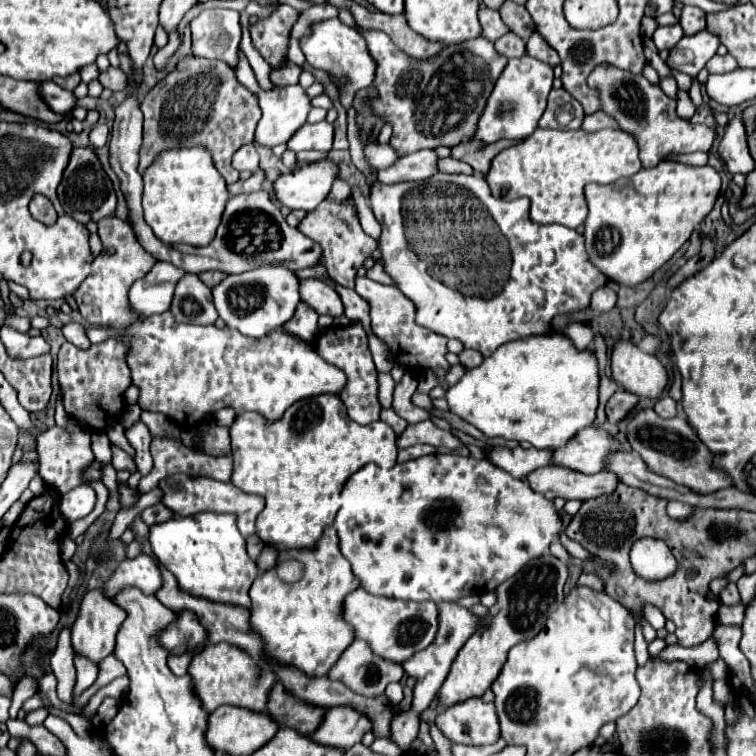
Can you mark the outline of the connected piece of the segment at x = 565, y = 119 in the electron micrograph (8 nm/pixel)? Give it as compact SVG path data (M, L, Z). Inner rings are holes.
M552 90L548 96L548 108L540 118L540 128L552 130L578 130L582 126L584 112L570 94L564 90Z

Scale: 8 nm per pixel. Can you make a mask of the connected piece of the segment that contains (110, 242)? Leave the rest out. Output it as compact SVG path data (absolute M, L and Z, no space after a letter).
M116 216L102 218L102 222L98 222L98 236L102 240L102 252L100 252L100 256L94 258L92 272L82 282L82 286L74 292L74 298L76 298L80 314L90 324L100 324L100 326L110 326L110 328L124 328L124 326L140 320L136 314L130 312L128 290L130 290L132 282L146 276L156 262L136 242L136 236L132 232L130 224L116 218Z

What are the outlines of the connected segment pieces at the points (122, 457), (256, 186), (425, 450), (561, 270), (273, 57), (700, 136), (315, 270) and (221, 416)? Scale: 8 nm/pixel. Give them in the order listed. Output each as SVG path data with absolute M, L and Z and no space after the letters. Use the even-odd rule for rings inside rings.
M112 444L112 466L116 470L130 470L130 472L136 470L134 458L130 458L124 450L118 450L118 446L114 446L114 444Z
M258 170L258 172L254 172L248 180L238 180L238 182L234 182L234 184L230 184L230 186L228 186L228 192L230 192L230 196L258 192L258 190L260 190L262 180L264 180L264 172L262 172L262 170Z
M416 444L416 446L408 446L404 450L398 452L398 462L406 462L406 460L412 460L412 458L420 458L420 456L426 456L426 454L434 454L436 448L434 446L428 446L428 444Z
M436 174L436 178L430 180L422 180L422 182L398 182L398 184L380 184L374 182L372 190L370 190L370 206L374 210L376 220L382 226L382 238L380 238L380 250L382 256L386 260L384 268L386 272L394 278L396 286L404 292L404 296L408 300L414 302L416 306L416 322L432 332L438 332L446 338L456 338L464 344L464 348L472 348L478 350L482 356L490 356L498 346L510 342L510 340L518 340L518 338L526 338L526 336L538 336L538 334L550 334L552 332L552 318L558 314L572 314L572 312L590 312L590 296L594 290L602 288L608 284L608 278L596 270L594 266L590 266L590 260L586 256L586 248L584 248L584 238L576 232L570 230L566 226L558 226L558 224L534 224L528 216L528 206L530 202L526 198L518 198L518 200L498 200L490 194L488 184L482 176L468 176L468 174Z
M282 4L266 20L260 20L250 26L256 50L268 60L272 68L278 68L286 60L286 40L296 18L298 12L292 6Z
M598 66L588 78L588 86L600 90L602 110L616 118L622 130L638 138L640 160L644 168L658 166L658 162L662 162L664 156L670 152L692 154L698 150L702 152L710 150L710 144L716 134L704 124L680 120L676 114L676 102L668 98L658 86L652 86L644 76L630 74L612 66Z
M317 264L314 267L296 270L295 274L300 280L306 278L316 278L319 280L324 280L328 276L326 267L323 264Z
M223 408L215 414L215 417L219 426L225 426L229 428L236 418L236 413L234 410L232 410L232 408Z

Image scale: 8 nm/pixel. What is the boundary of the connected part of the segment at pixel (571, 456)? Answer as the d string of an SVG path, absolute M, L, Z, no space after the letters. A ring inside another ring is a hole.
M588 426L578 432L566 446L554 450L552 464L578 470L582 474L594 474L604 468L604 458L616 448L616 440L602 428Z

